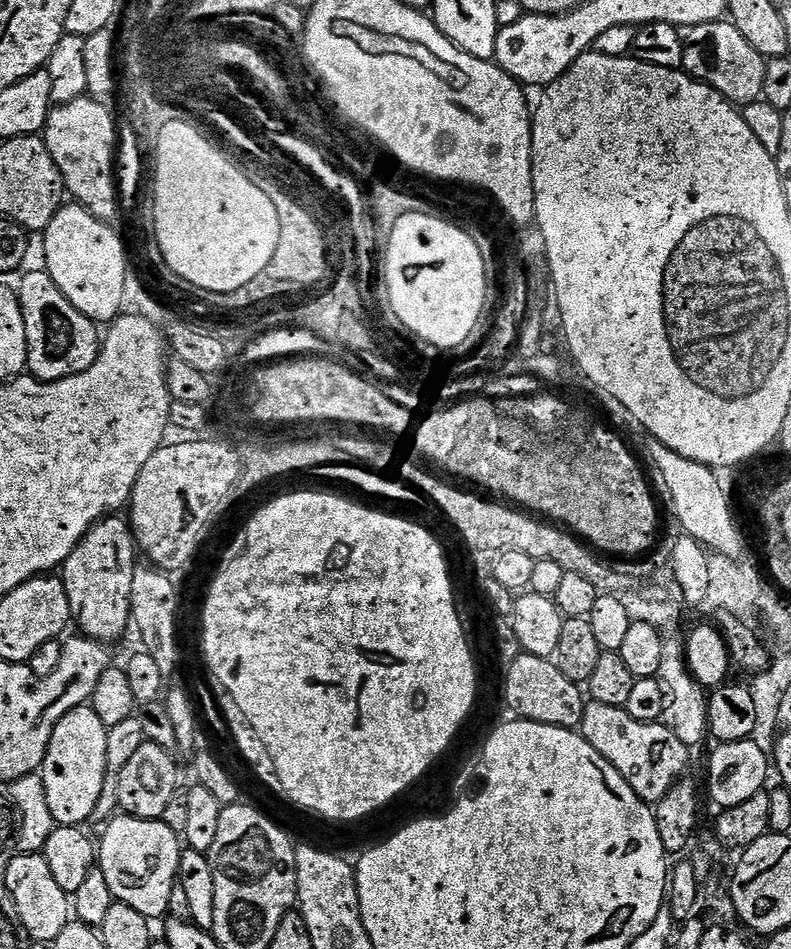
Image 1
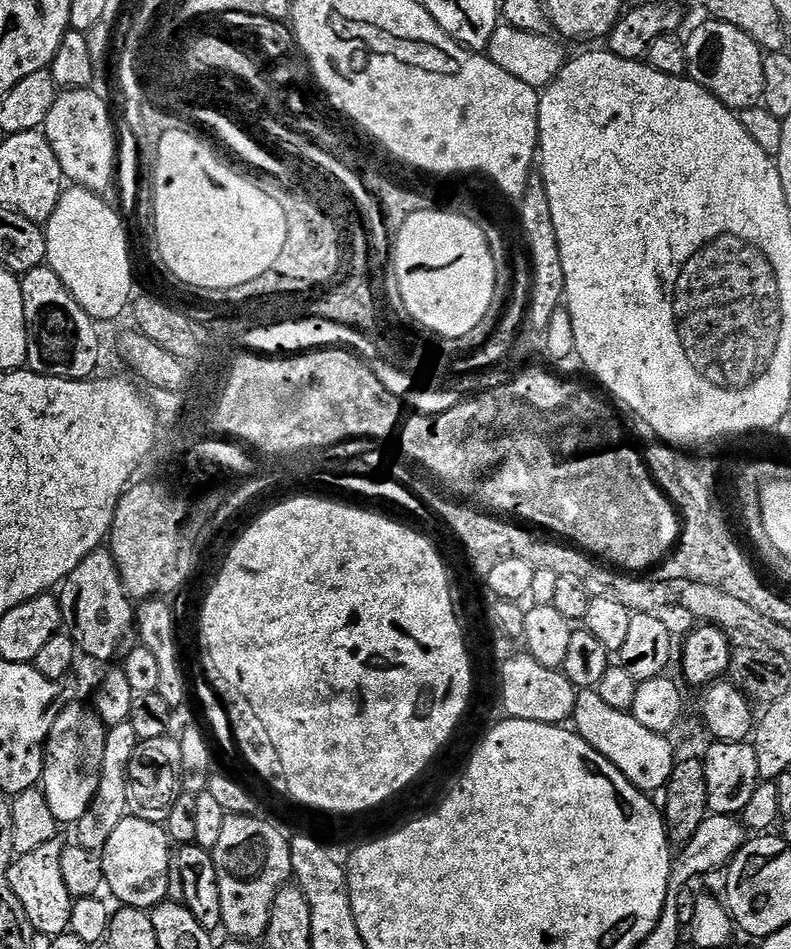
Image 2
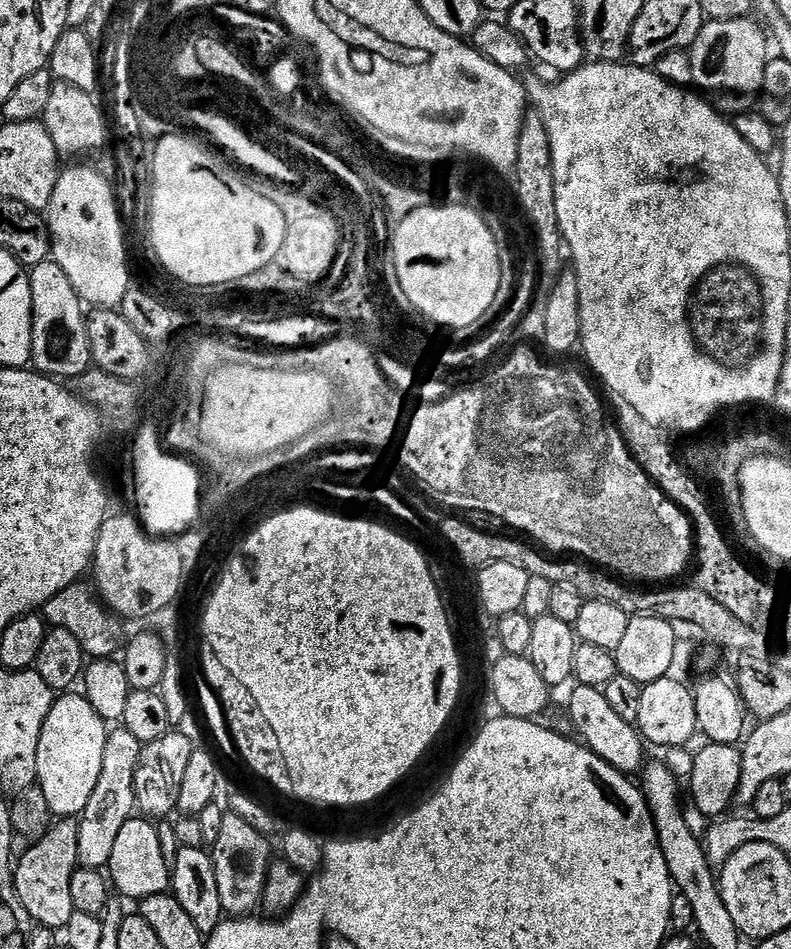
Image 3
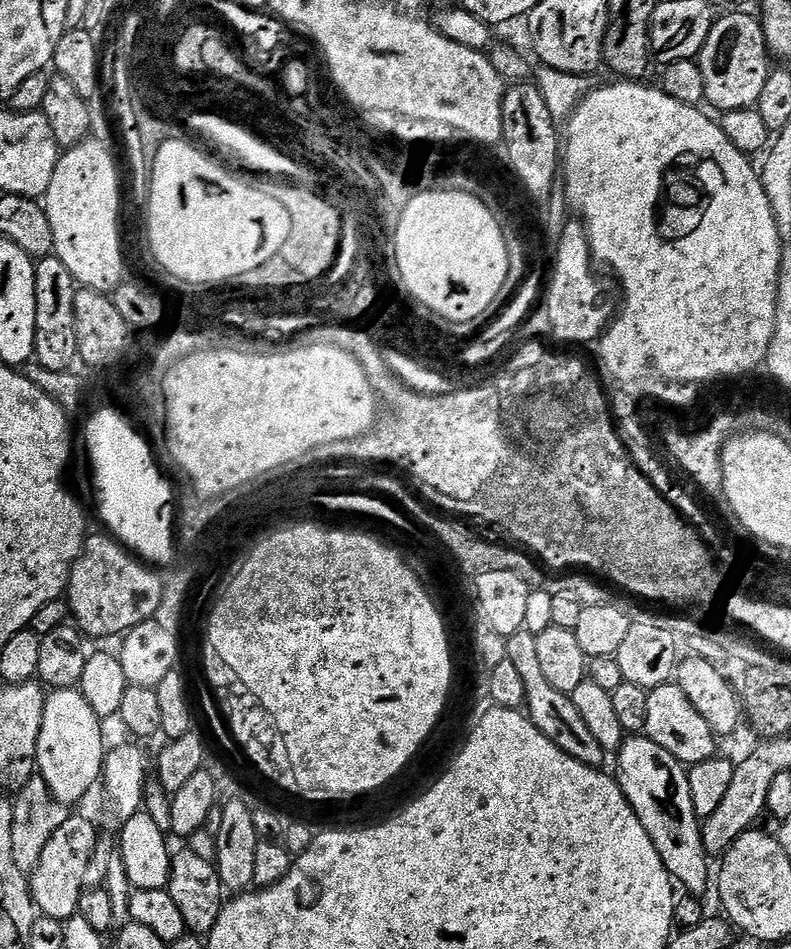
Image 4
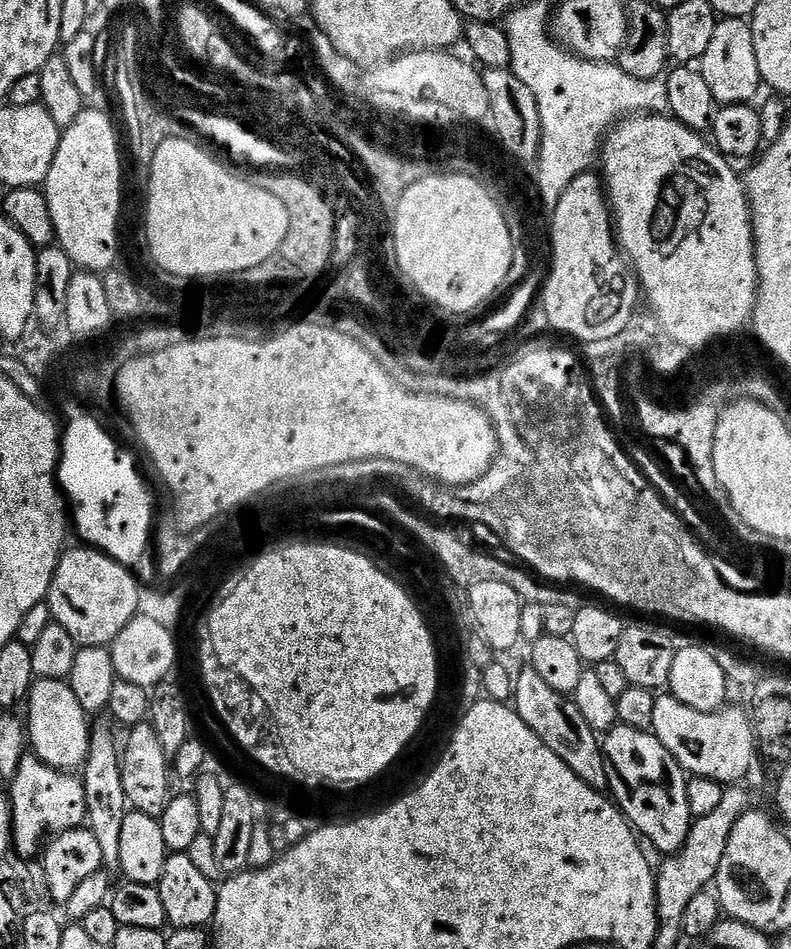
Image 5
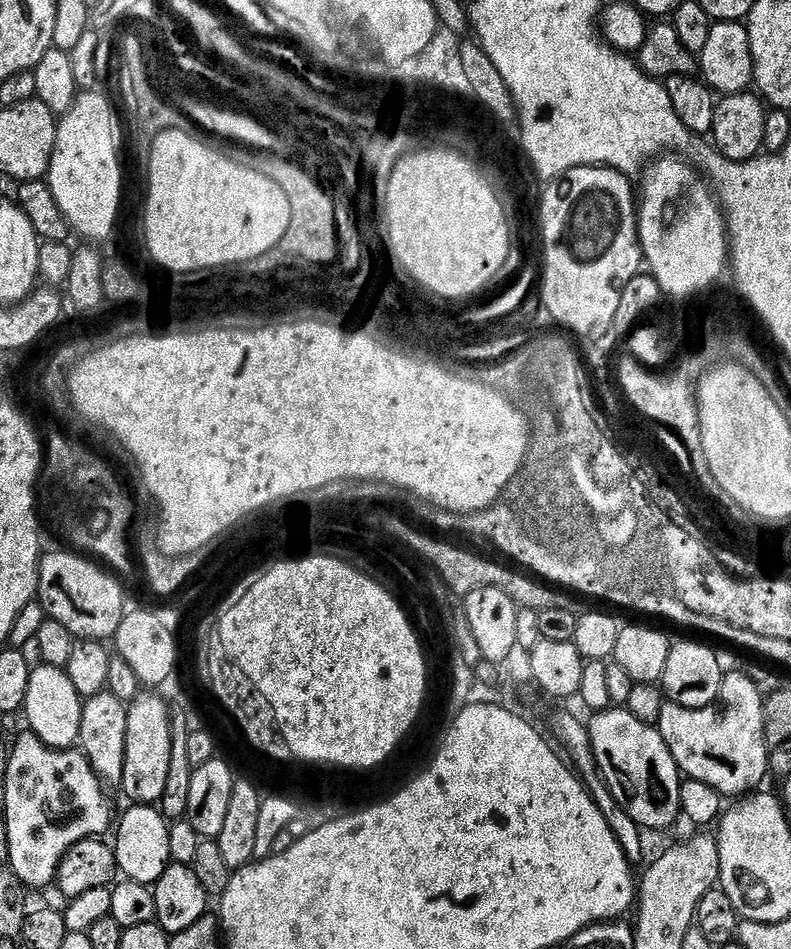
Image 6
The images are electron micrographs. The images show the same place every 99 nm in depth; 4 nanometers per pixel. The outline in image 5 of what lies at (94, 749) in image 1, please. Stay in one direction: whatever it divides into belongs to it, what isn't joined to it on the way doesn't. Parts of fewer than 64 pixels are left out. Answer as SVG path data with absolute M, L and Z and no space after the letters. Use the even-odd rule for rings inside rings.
M37 679L26 701L27 739L31 751L42 762L61 770L83 769L90 750L89 713L78 702L72 685L63 680Z

